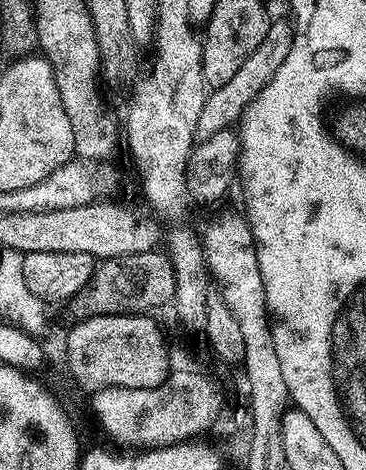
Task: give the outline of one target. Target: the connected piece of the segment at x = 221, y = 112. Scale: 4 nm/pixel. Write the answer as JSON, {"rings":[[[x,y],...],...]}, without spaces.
{"rings":[[[269,21],[266,37],[262,40],[262,44],[258,44],[258,48],[254,48],[254,52],[250,52],[250,56],[246,56],[246,64],[242,64],[242,68],[238,68],[238,72],[234,72],[234,77],[227,84],[215,87],[205,97],[202,113],[198,116],[196,125],[197,139],[212,138],[214,132],[222,132],[239,123],[240,119],[244,117],[244,109],[252,103],[254,96],[258,96],[258,92],[262,88],[266,88],[266,84],[270,84],[274,72],[278,72],[278,68],[282,68],[282,60],[286,60],[292,47],[293,33],[294,26],[291,21]]]}

